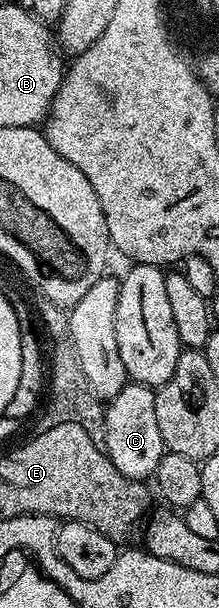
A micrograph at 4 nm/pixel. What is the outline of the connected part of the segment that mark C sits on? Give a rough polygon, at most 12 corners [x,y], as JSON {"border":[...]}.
{"border":[[152,387],[106,403],[101,442],[117,472],[147,480],[163,459]]}

